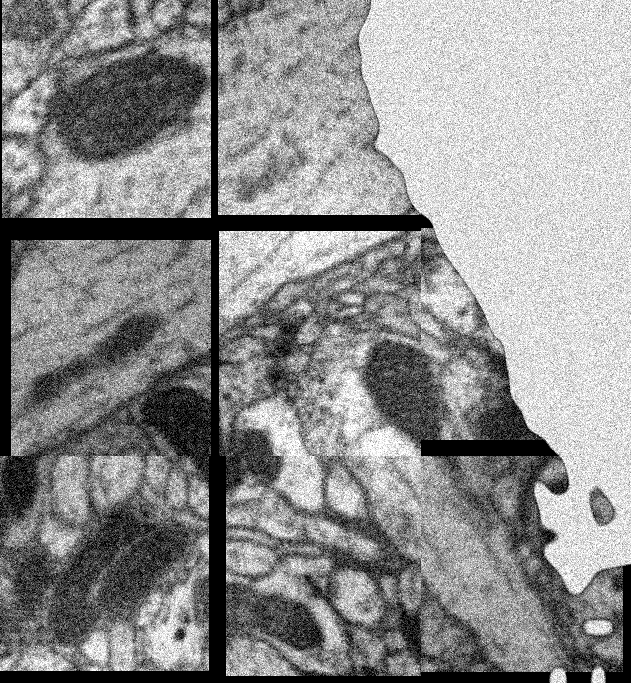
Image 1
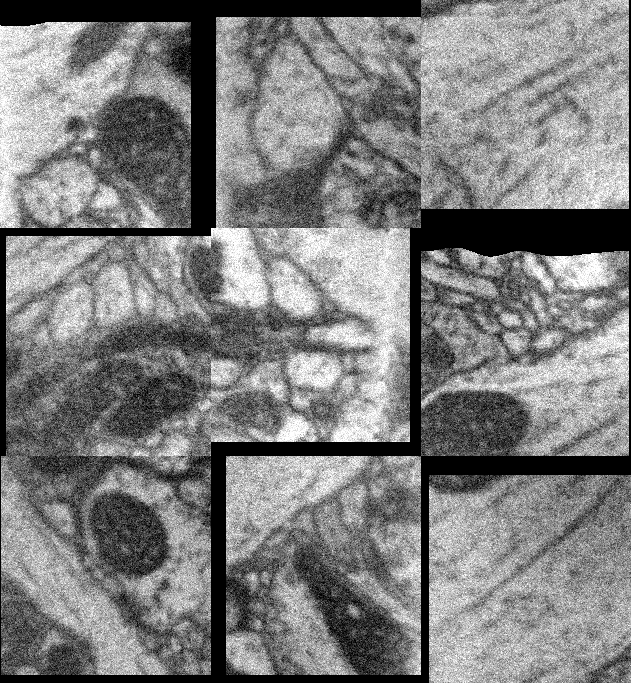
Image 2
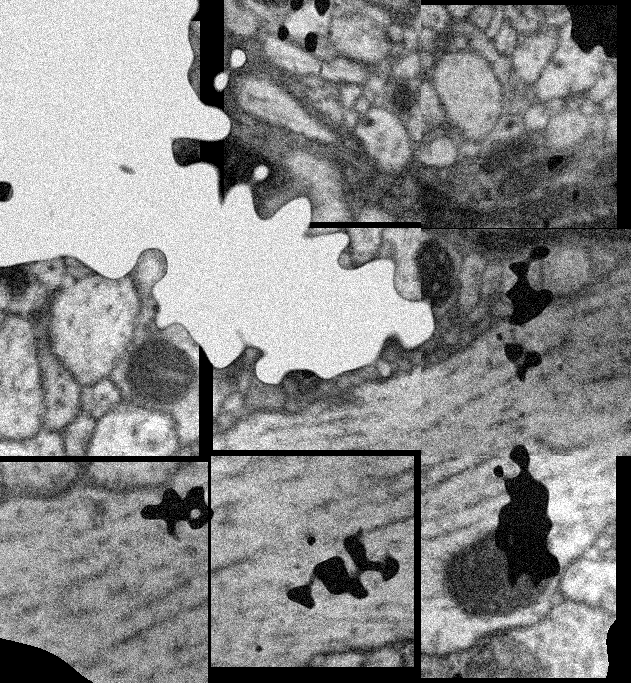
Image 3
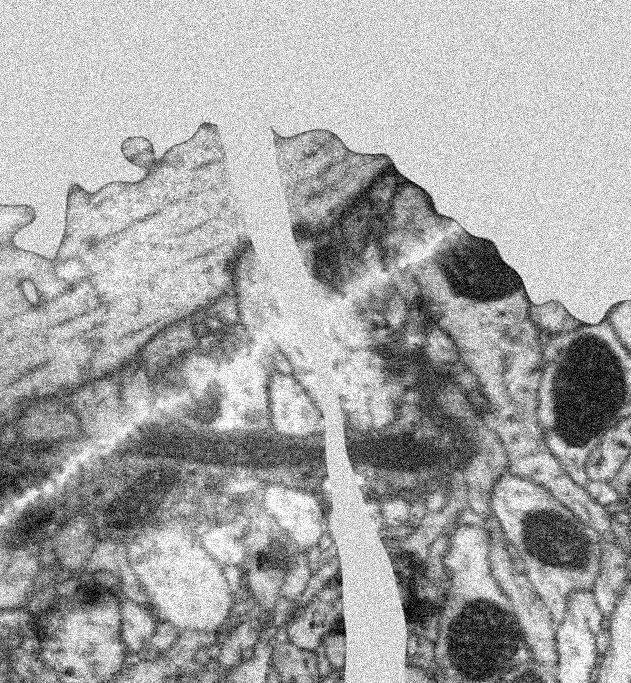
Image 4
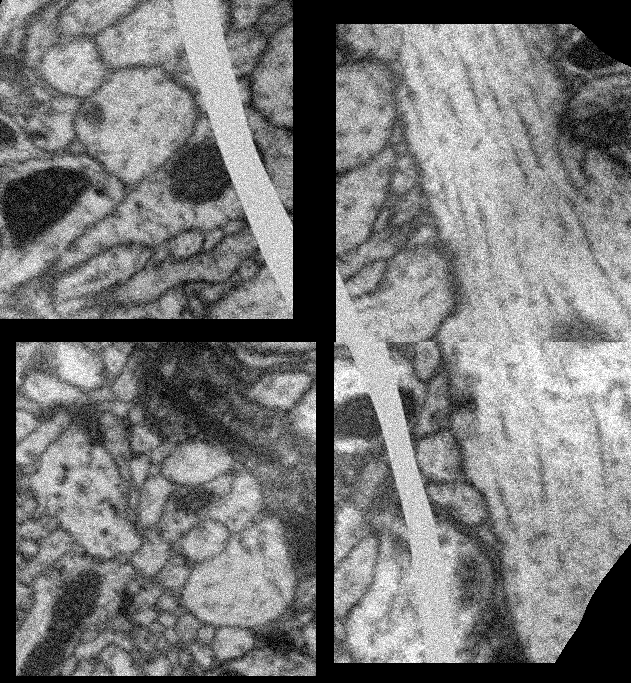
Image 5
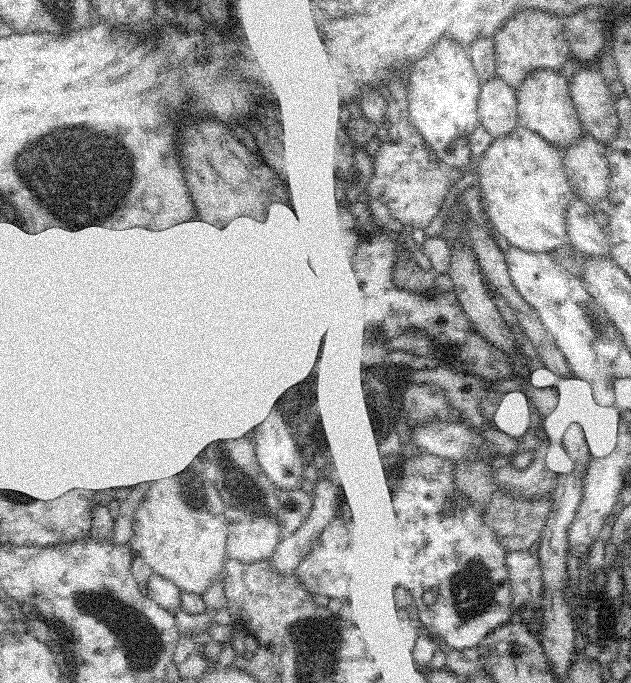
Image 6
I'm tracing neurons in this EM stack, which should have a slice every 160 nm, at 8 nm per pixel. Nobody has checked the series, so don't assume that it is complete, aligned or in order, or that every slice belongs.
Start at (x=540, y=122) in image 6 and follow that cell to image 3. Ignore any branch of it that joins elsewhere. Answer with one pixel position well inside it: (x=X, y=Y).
(x=15, y=410)

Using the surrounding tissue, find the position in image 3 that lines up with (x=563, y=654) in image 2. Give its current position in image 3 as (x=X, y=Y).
(x=493, y=373)

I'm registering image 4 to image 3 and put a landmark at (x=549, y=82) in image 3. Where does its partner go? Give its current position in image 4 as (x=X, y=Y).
(x=101, y=619)

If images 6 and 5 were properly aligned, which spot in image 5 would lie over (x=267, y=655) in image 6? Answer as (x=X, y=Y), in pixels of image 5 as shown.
(x=126, y=613)

